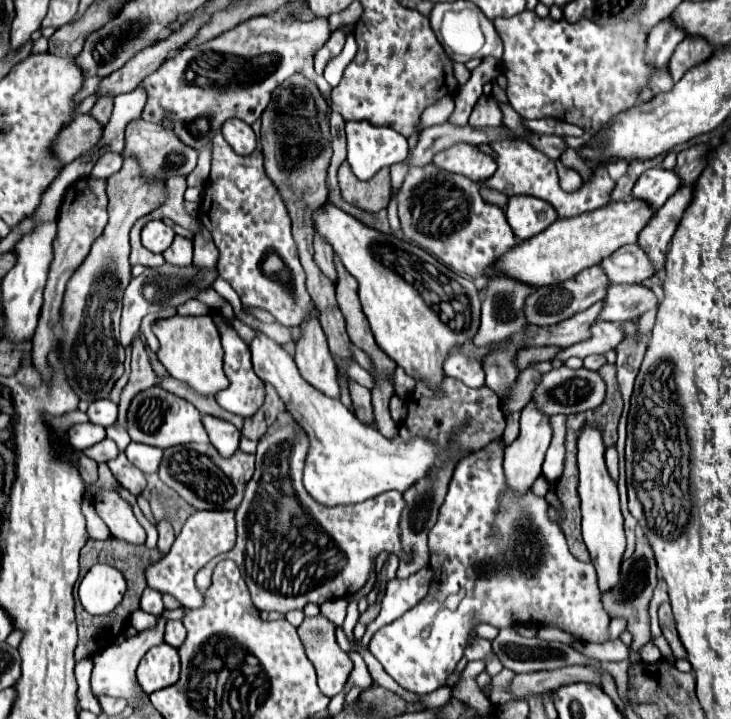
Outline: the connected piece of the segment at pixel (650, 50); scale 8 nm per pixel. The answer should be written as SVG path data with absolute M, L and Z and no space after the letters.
M672 17L658 23L650 35L648 35L648 47L646 47L646 61L650 61L654 67L668 65L672 51L676 45L686 37L686 33L672 23Z

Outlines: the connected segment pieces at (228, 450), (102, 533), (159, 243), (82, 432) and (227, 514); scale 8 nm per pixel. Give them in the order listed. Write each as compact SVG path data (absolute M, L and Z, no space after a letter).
M204 415L202 423L204 423L206 431L208 431L210 443L218 449L218 453L222 457L232 455L238 449L240 431L232 423L228 423L224 419L218 419L218 417L212 417L212 415Z
M84 499L84 517L86 517L86 527L88 527L88 535L90 537L94 537L94 539L108 539L110 537L110 529L96 515L94 503L90 499Z
M148 221L142 229L142 245L152 253L162 253L174 239L172 227L164 225L162 221Z
M80 423L80 425L72 425L68 429L68 437L70 437L70 445L74 449L84 451L86 447L100 443L106 437L106 429L96 423Z
M196 511L192 513L180 535L176 537L172 549L164 559L158 563L150 565L146 571L148 587L160 591L160 593L170 593L180 605L184 607L200 607L202 595L194 585L194 575L216 555L226 553L234 547L236 543L236 523L234 523L234 511Z

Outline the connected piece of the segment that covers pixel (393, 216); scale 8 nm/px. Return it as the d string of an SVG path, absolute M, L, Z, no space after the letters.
M399 190L396 191L395 196L392 198L392 200L390 200L387 207L389 224L394 231L400 228L400 220L397 212L398 193Z

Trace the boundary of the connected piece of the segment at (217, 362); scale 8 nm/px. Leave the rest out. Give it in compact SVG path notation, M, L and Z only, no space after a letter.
M174 315L168 319L158 319L152 323L152 331L158 337L158 361L166 367L166 371L178 379L188 383L194 391L204 395L216 395L228 385L228 379L222 371L222 345L220 345L220 331L212 319L212 315L200 317L182 317Z

